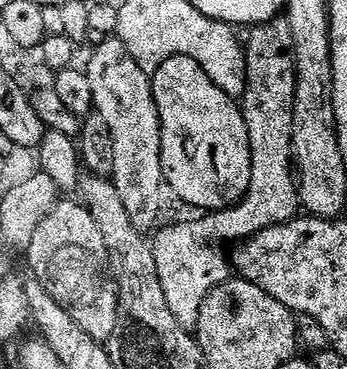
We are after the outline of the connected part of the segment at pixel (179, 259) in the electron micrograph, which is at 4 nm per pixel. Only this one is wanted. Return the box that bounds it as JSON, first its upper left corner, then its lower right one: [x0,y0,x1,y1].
[151,18,299,330]

